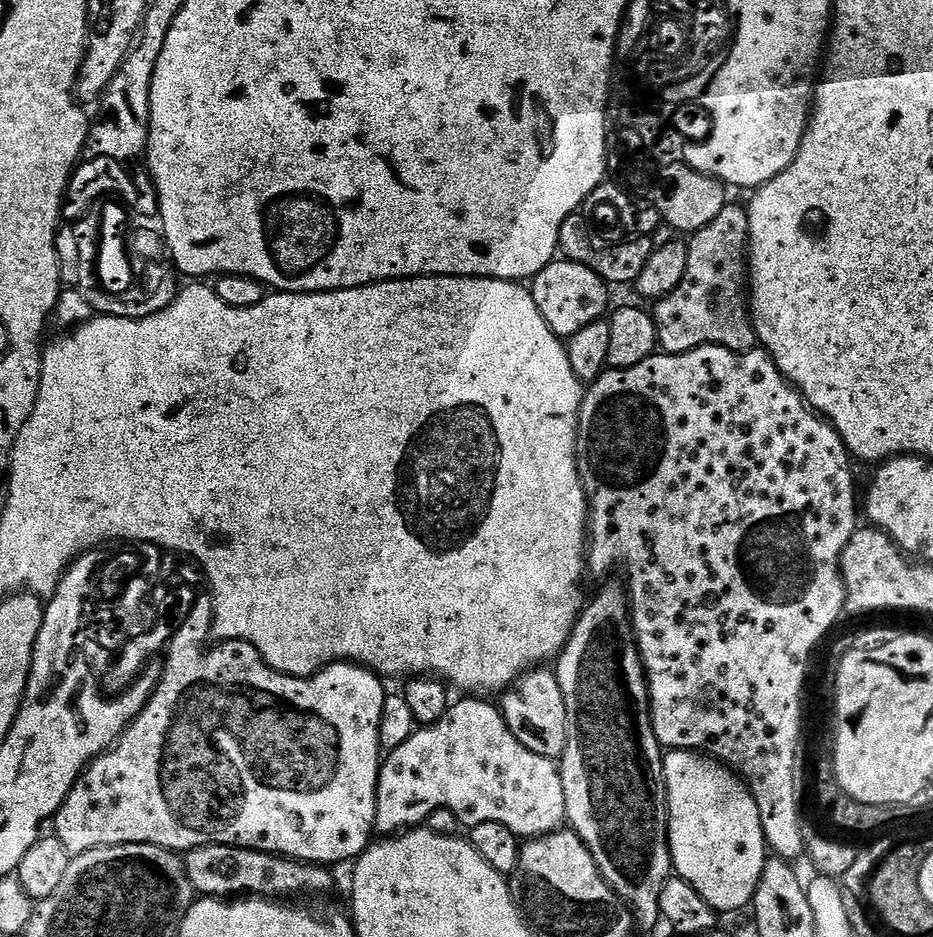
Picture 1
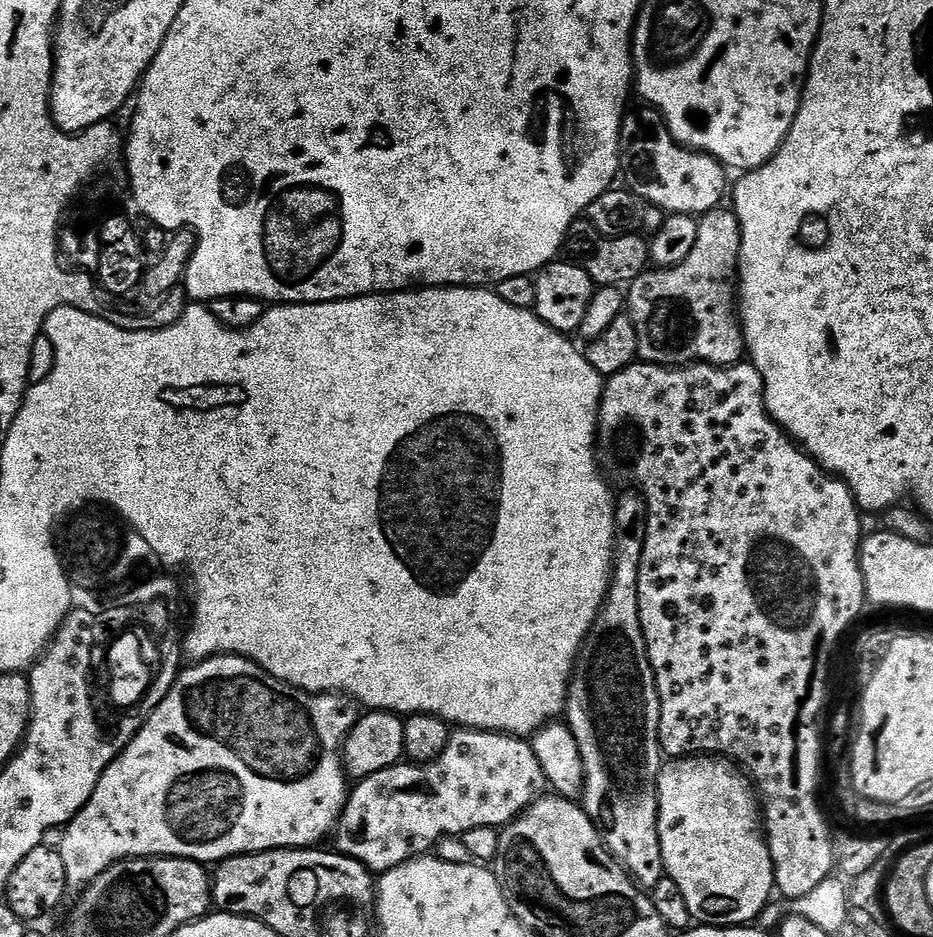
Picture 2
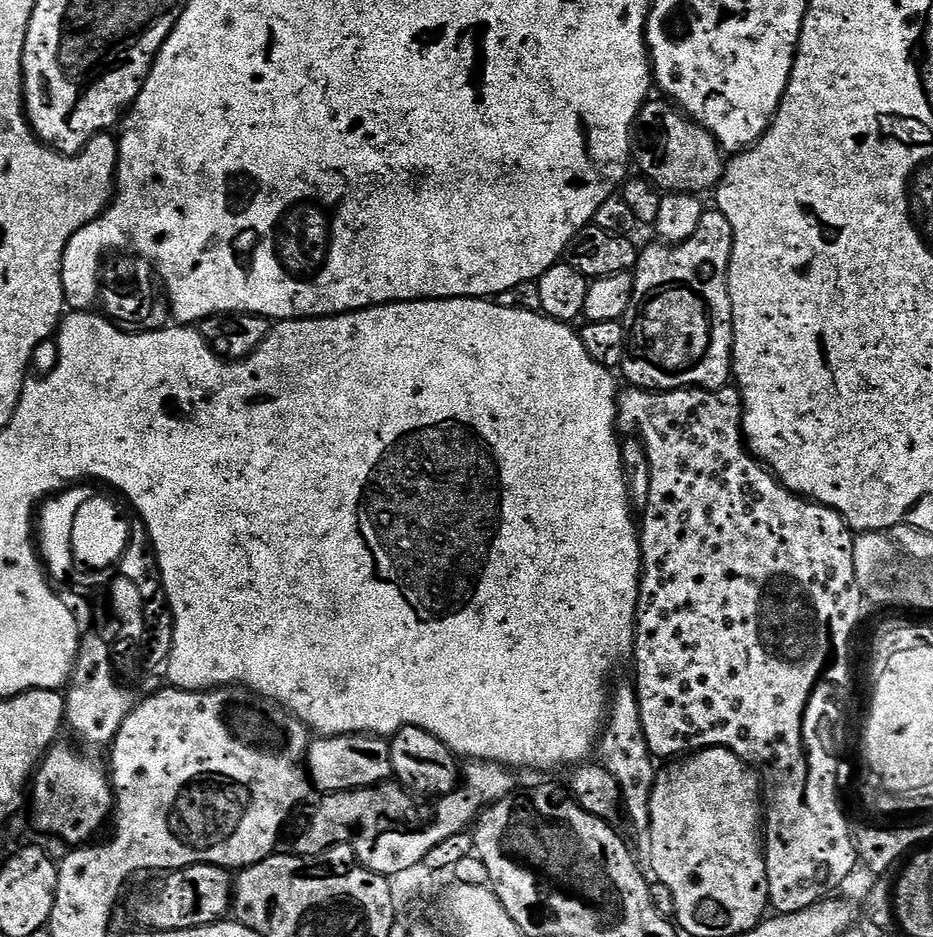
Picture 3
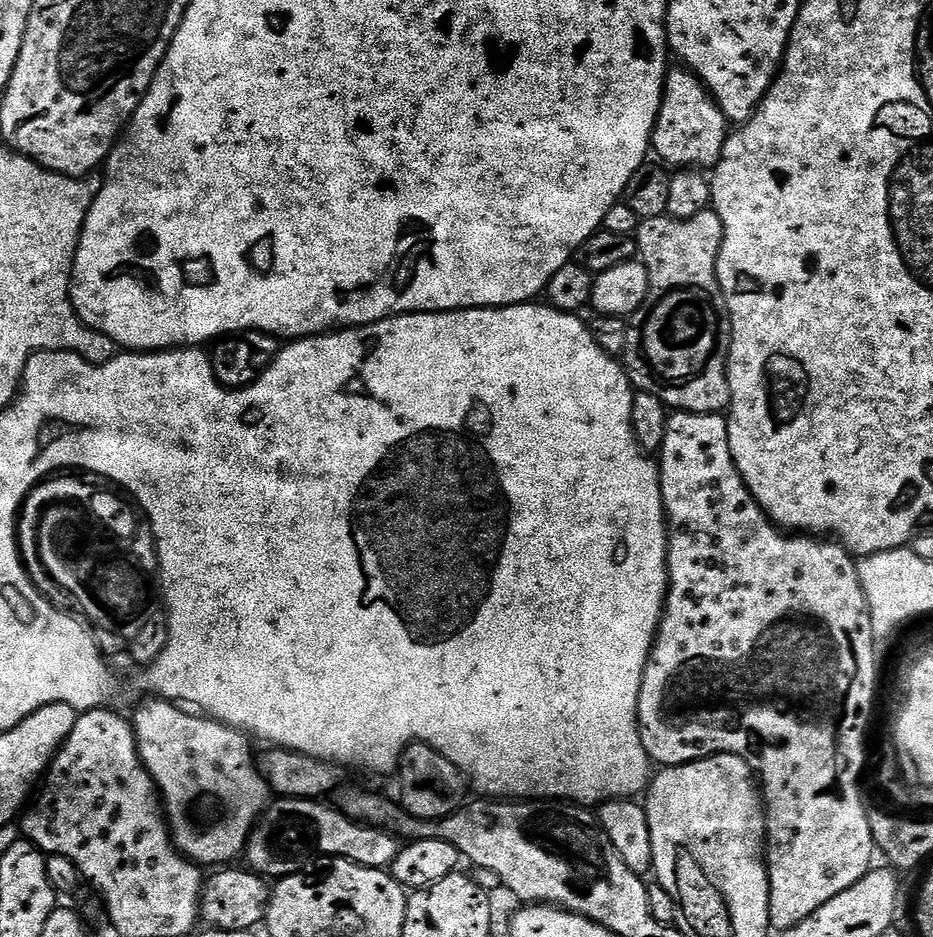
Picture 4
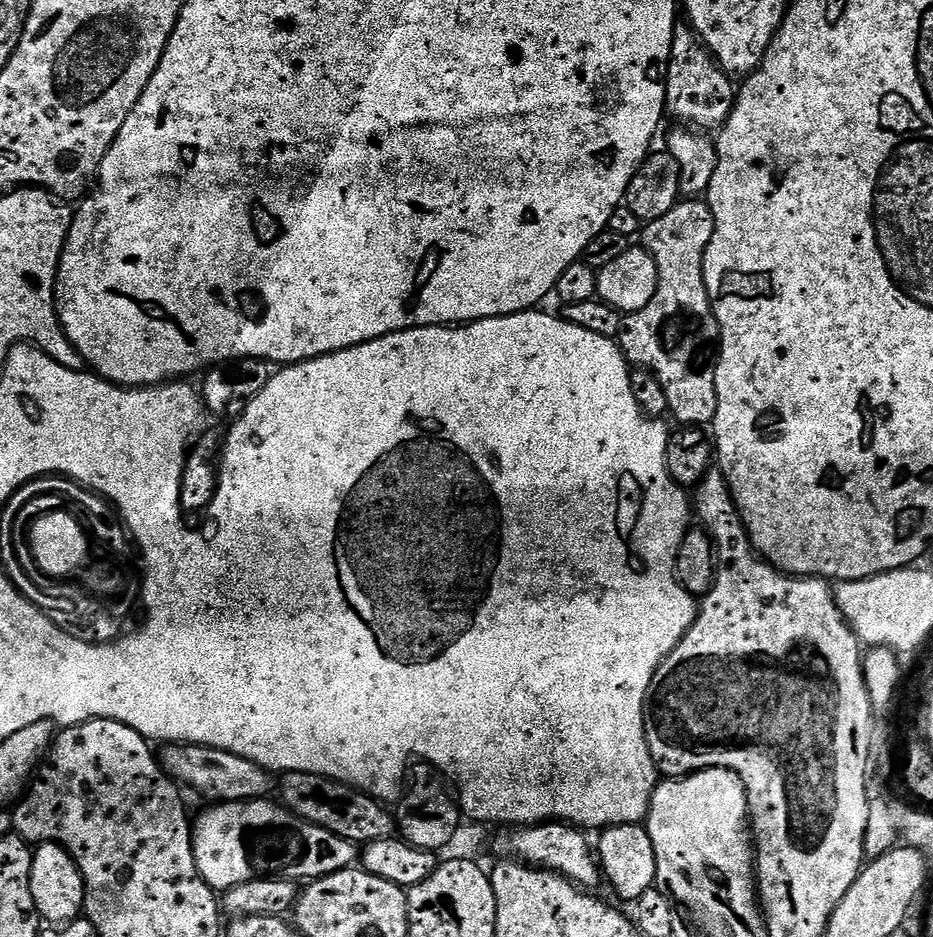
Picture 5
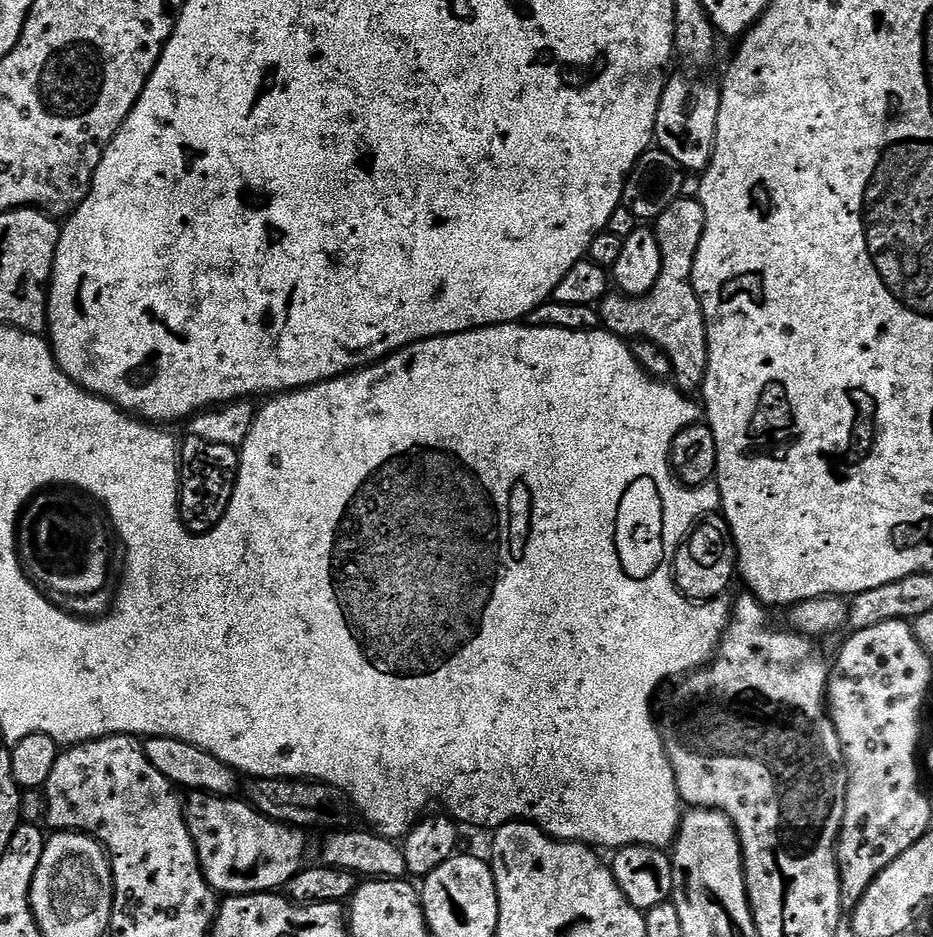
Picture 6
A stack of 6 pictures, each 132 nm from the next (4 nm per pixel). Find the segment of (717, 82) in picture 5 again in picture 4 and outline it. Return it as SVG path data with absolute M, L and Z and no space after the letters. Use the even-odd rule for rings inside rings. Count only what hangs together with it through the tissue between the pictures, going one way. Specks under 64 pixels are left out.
M669 67L668 75L664 77L658 118L652 131L651 151L655 159L672 170L712 170L720 161L729 135L730 122L716 105L716 99L703 80L687 67Z

